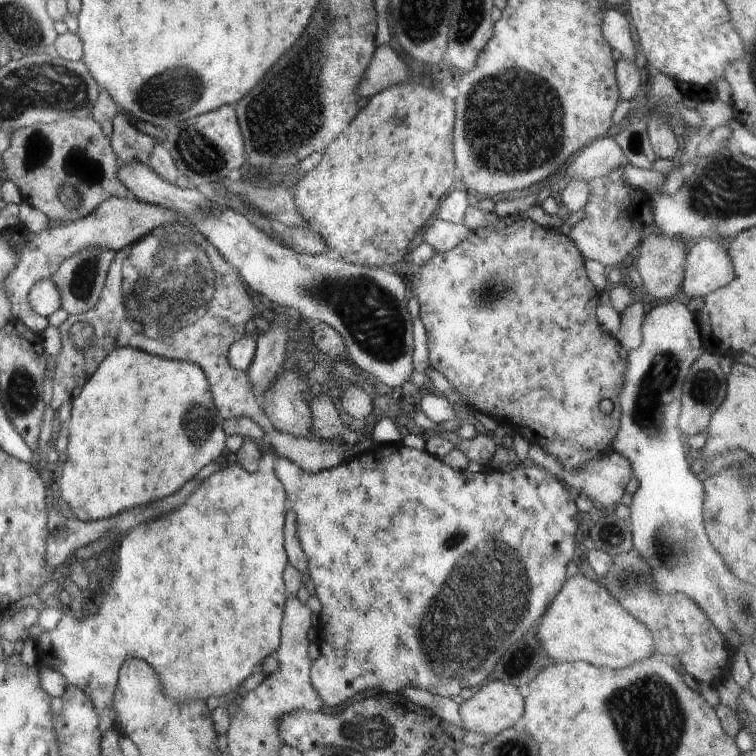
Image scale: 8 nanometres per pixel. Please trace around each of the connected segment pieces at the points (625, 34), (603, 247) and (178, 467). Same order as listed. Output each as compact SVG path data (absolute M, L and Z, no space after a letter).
M608 6L604 12L602 21L602 34L608 40L608 44L622 54L626 62L634 62L634 42L630 32L630 24L625 14L620 13L617 8Z
M626 165L608 176L600 176L589 182L590 196L584 207L586 216L569 232L570 240L585 260L592 259L610 268L625 268L634 262L630 254L651 229L653 222L650 195L628 184L624 170Z
M132 347L117 348L100 362L71 403L66 461L61 482L54 485L53 492L68 502L80 521L107 519L130 506L144 506L170 496L192 480L190 476L196 476L202 466L220 461L226 453L224 419L216 410L202 368L192 362L152 356Z

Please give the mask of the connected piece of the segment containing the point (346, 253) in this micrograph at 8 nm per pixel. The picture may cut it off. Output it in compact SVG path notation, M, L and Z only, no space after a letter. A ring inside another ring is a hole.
M437 76L431 77L432 82L422 80L420 84L416 84L414 80L390 86L384 92L372 96L370 104L366 104L356 114L354 122L348 128L344 128L344 132L334 142L326 146L320 163L313 170L300 176L293 186L294 204L300 210L300 216L304 216L312 231L324 238L324 244L338 259L355 265L368 267L390 265L396 269L408 256L410 240L414 239L412 236L421 234L425 226L436 216L441 200L458 186L459 176L452 146L455 101L444 94L443 87L448 81L444 76ZM362 128L364 128L364 168L362 168Z

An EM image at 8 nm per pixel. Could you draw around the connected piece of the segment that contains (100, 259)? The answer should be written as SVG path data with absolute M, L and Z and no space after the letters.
M84 248L76 256L68 259L55 275L52 276L52 284L59 289L62 297L62 307L69 315L84 316L86 312L92 311L99 301L100 293L104 288L104 283L109 271L110 263L114 258L115 252L108 248Z

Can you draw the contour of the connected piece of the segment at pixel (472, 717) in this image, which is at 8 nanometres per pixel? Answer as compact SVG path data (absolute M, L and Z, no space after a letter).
M491 681L484 686L479 686L476 694L460 704L458 712L462 720L460 726L463 729L493 737L521 723L522 714L524 714L524 700L516 686L506 682Z

